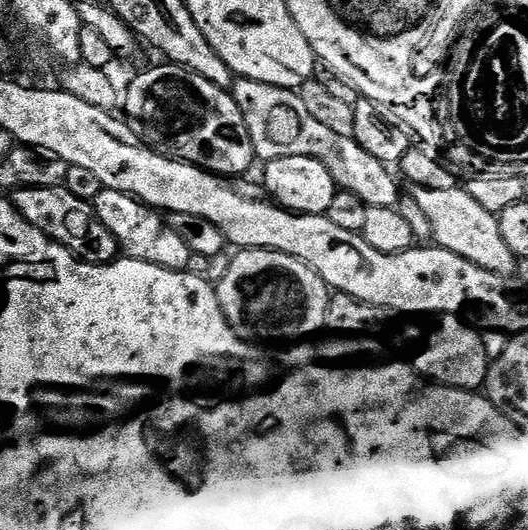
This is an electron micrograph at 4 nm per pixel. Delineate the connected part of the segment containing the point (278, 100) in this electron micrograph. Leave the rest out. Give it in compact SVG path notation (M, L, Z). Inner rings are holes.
M237 78L234 79L231 95L247 122L253 151L260 159L262 156L262 161L278 160L284 156L310 156L327 166L340 191L355 194L368 207L391 208L398 203L399 191L389 173L392 172L390 165L375 158L375 154L367 154L367 150L363 150L352 136L335 134L335 130L327 130L323 122L315 122L315 118L307 114L303 98L294 89Z

